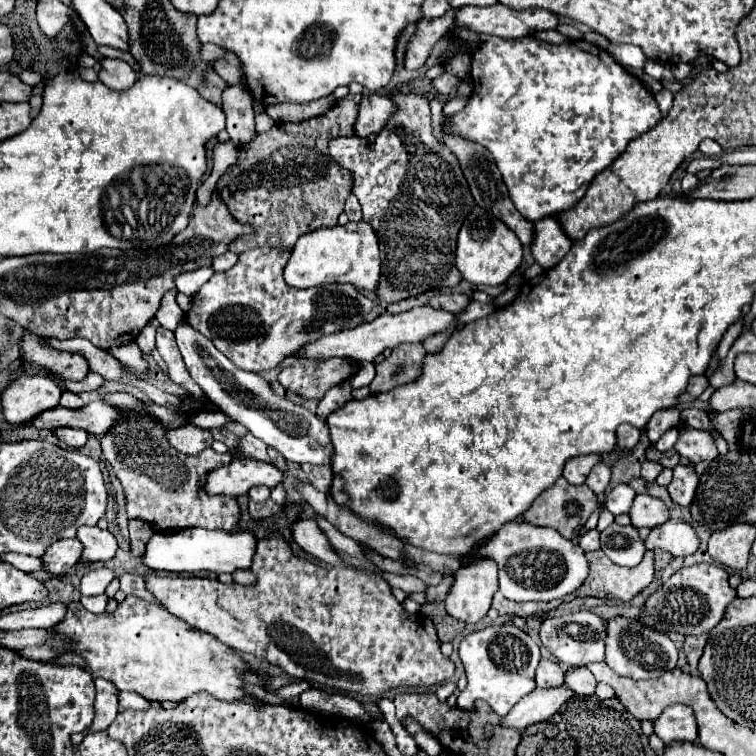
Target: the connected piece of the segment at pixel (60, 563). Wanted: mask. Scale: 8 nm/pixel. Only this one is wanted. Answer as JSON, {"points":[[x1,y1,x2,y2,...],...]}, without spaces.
{"points":[[63,539,53,545,49,545,49,551,45,551,43,563,45,571,51,575,65,575,81,557,81,541,79,539]]}

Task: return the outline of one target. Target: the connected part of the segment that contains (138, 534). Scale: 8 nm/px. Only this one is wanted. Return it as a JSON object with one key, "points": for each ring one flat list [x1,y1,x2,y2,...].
{"points":[[129,521,129,541,131,541,131,553,137,557,143,557,145,543,153,535,153,529,145,521]]}

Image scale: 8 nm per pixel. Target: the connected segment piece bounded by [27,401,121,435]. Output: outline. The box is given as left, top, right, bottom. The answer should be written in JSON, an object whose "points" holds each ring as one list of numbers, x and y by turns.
{"points":[[95,401,95,403,83,405,81,409,67,409,67,407,57,405,49,411,43,411,43,415,37,415,37,419,33,419,33,423,27,423,27,425,37,427,37,429,77,427,93,435,103,435,117,421,121,421,121,413,115,407]]}

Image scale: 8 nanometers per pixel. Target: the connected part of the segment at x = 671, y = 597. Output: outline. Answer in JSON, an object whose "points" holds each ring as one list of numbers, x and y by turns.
{"points":[[697,563,673,573,657,593,651,593,639,613,639,621,659,633,681,633,681,635,703,635,709,633,723,617,727,605,737,597,735,589,729,587,729,573,717,563]]}

